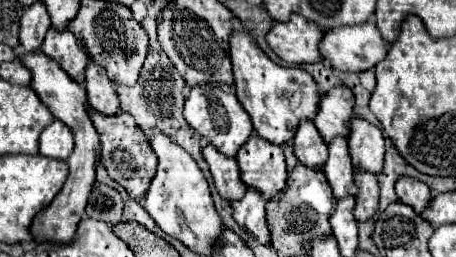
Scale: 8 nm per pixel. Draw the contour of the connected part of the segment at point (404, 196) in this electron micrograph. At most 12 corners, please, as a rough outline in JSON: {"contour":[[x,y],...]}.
{"contour":[[410,176],[396,182],[400,202],[418,214],[430,202],[430,188]]}

